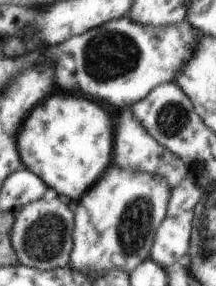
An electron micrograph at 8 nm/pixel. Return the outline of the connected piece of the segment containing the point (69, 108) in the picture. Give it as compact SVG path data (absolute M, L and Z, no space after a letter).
M50 95L30 111L18 129L18 157L28 171L44 181L52 194L66 195L76 203L113 164L115 122L102 107L80 96Z

